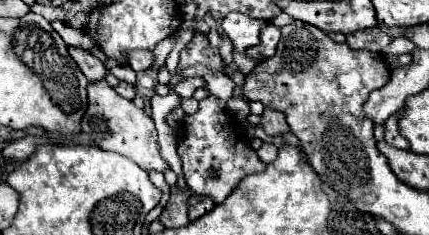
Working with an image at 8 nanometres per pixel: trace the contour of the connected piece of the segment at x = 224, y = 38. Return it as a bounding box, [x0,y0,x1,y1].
[219,33,239,75]

